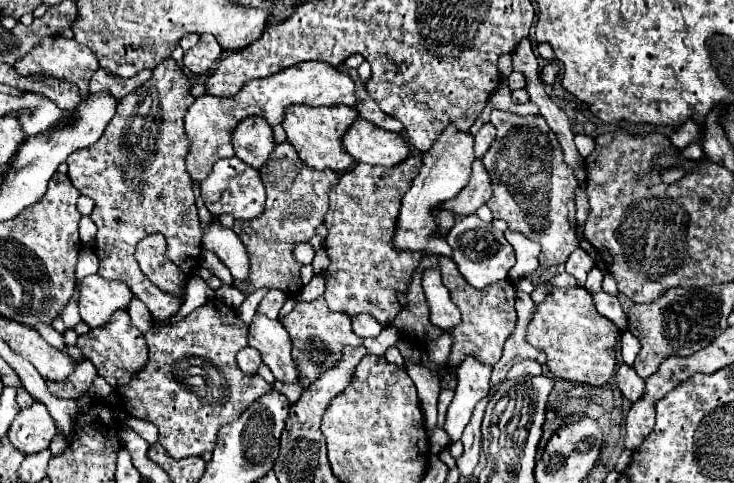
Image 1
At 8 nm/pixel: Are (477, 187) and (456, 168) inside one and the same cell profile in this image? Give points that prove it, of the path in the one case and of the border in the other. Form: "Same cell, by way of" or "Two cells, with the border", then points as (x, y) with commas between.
Two cells, with the border (438, 210), (439, 205), (443, 201), (455, 198), (460, 193), (460, 190), (468, 184), (471, 176), (471, 165), (476, 159)

